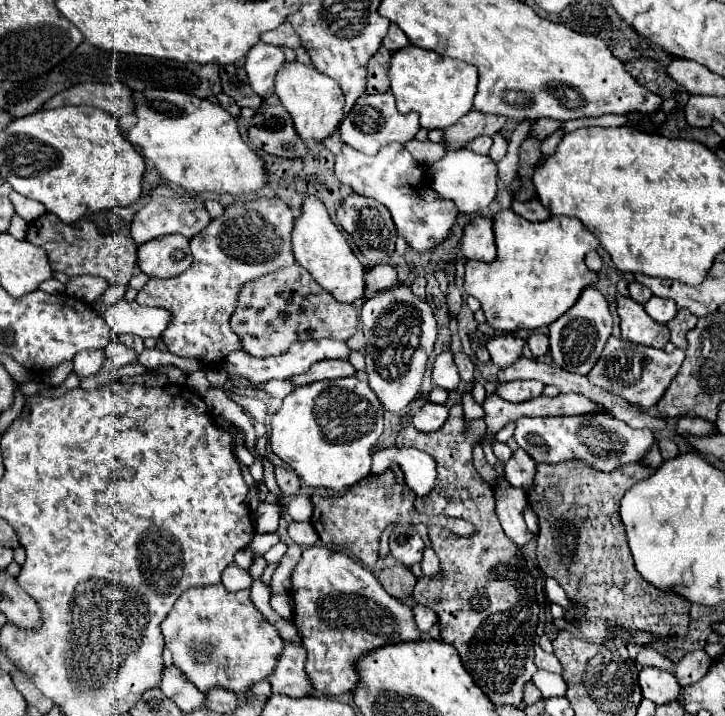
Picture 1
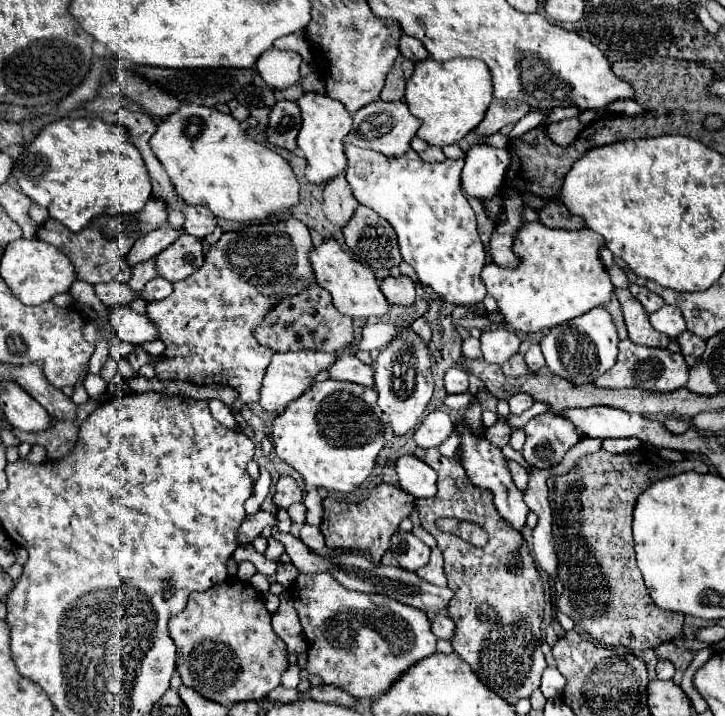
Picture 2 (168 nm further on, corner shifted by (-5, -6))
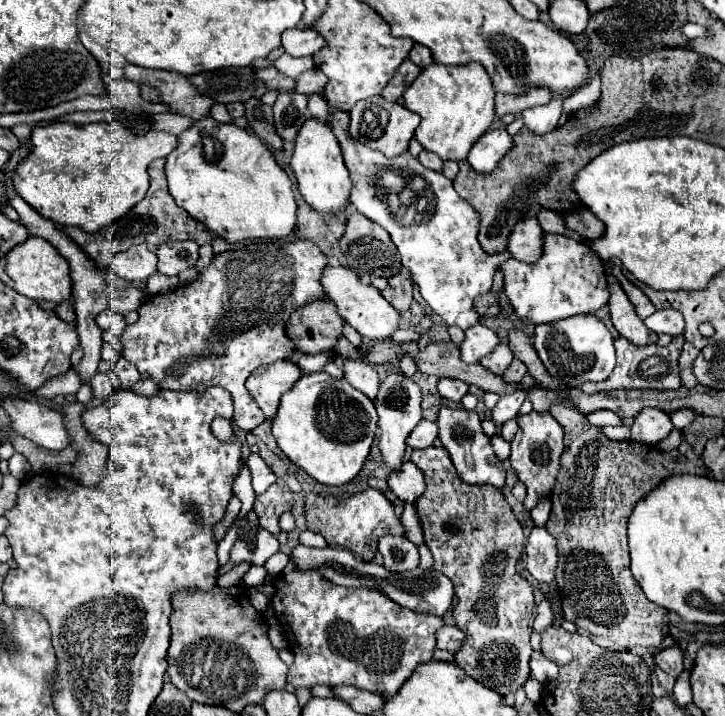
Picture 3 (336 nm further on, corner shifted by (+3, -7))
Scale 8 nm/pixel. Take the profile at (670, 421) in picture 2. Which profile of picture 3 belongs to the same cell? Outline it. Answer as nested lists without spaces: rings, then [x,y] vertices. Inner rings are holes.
[[[644,408],[632,424],[632,440],[648,446],[658,444],[672,432],[672,420],[666,412],[658,412],[656,408]]]

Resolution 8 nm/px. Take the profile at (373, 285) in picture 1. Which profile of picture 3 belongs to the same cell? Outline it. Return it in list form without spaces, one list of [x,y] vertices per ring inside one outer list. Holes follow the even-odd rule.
[[[396,274],[396,276],[390,276],[390,278],[388,278],[388,286],[382,290],[382,296],[384,296],[396,310],[404,312],[404,310],[410,308],[412,292],[414,292],[412,280],[404,278],[402,274]]]

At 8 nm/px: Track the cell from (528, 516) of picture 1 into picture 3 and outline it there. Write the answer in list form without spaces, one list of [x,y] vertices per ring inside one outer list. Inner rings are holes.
[[[530,412],[518,418],[518,432],[512,440],[510,464],[516,470],[518,478],[526,484],[528,496],[524,500],[524,508],[532,510],[540,496],[546,496],[552,488],[552,478],[558,474],[560,454],[564,452],[564,428],[554,420],[552,414]]]

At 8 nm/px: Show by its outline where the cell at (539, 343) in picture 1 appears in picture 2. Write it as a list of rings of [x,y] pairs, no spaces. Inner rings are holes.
[[[532,345],[528,349],[528,353],[524,355],[524,361],[526,361],[526,367],[530,373],[538,373],[546,363],[544,363],[544,355],[540,351],[540,345]]]

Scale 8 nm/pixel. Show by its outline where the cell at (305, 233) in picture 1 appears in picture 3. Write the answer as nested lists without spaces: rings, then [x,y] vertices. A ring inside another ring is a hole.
[[[326,266],[320,278],[320,284],[326,296],[330,296],[330,300],[336,304],[338,314],[352,328],[356,328],[360,336],[368,340],[384,340],[398,328],[398,310],[394,310],[372,284],[360,282],[360,278],[352,270],[344,266]]]

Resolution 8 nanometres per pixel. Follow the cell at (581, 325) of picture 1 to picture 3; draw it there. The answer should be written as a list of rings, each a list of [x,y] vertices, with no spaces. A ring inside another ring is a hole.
[[[578,314],[554,324],[536,326],[534,348],[544,362],[548,374],[558,378],[564,386],[582,386],[584,382],[606,380],[616,364],[614,356],[614,338],[600,318],[594,314]]]

